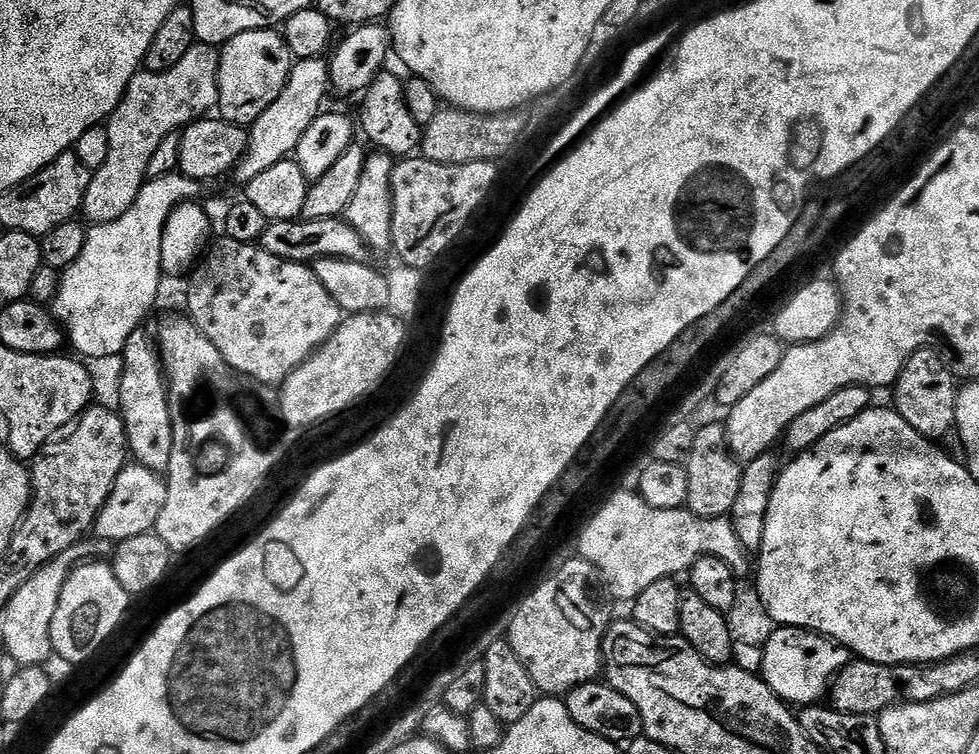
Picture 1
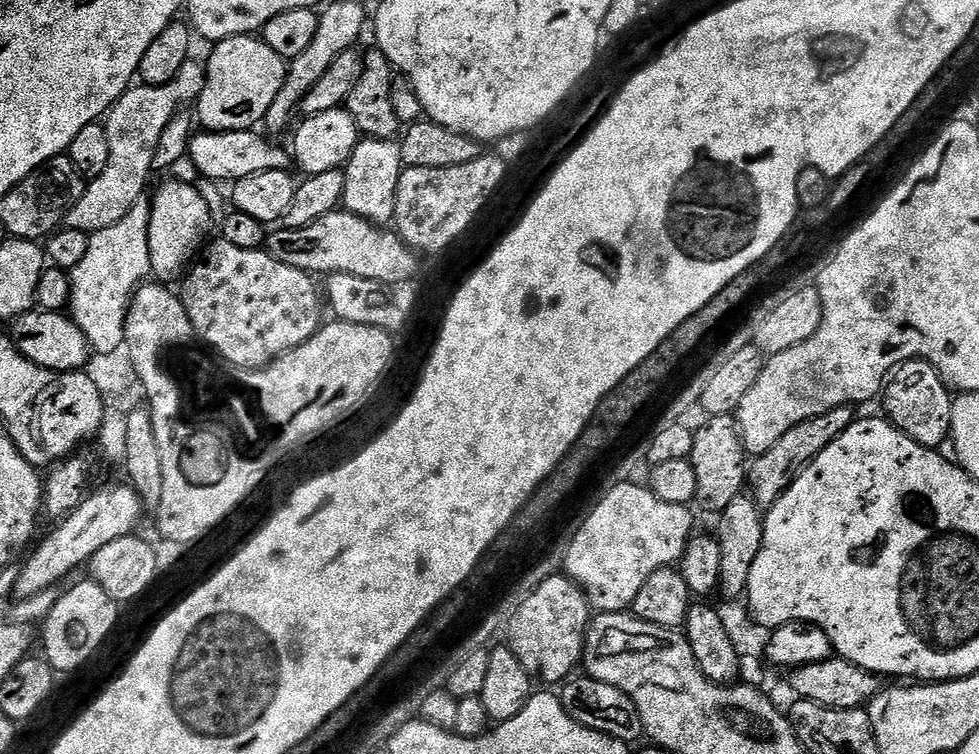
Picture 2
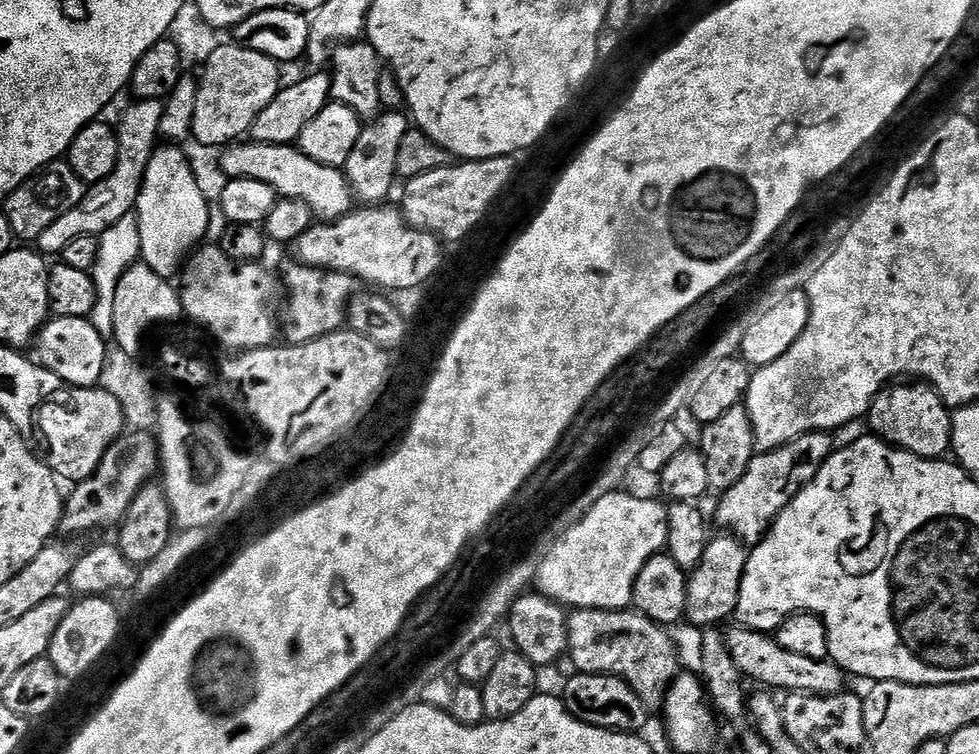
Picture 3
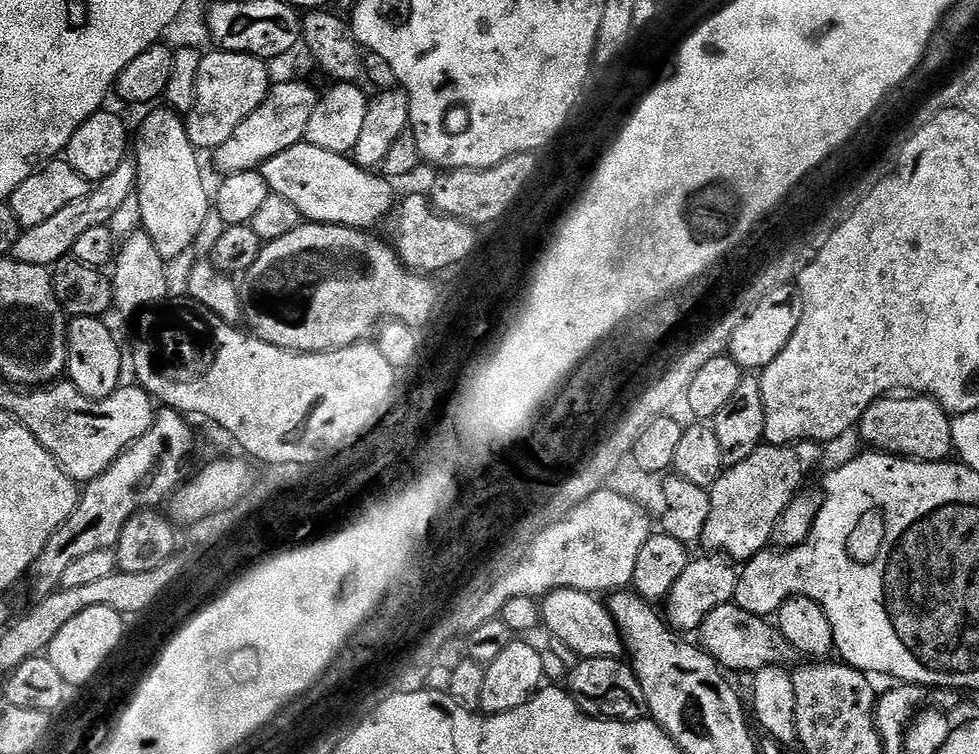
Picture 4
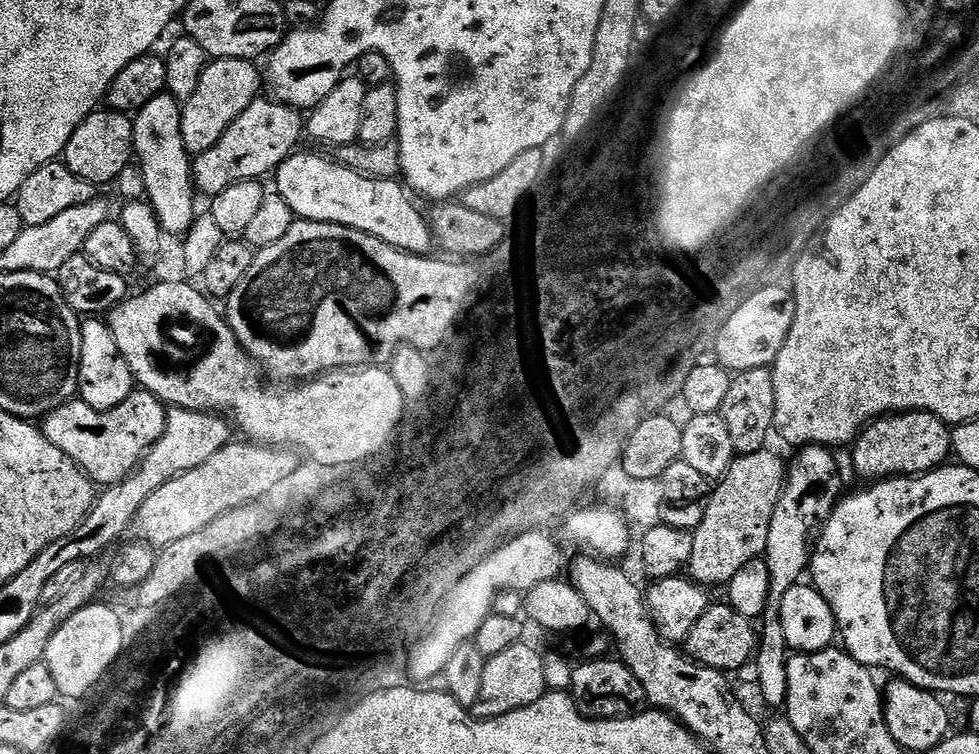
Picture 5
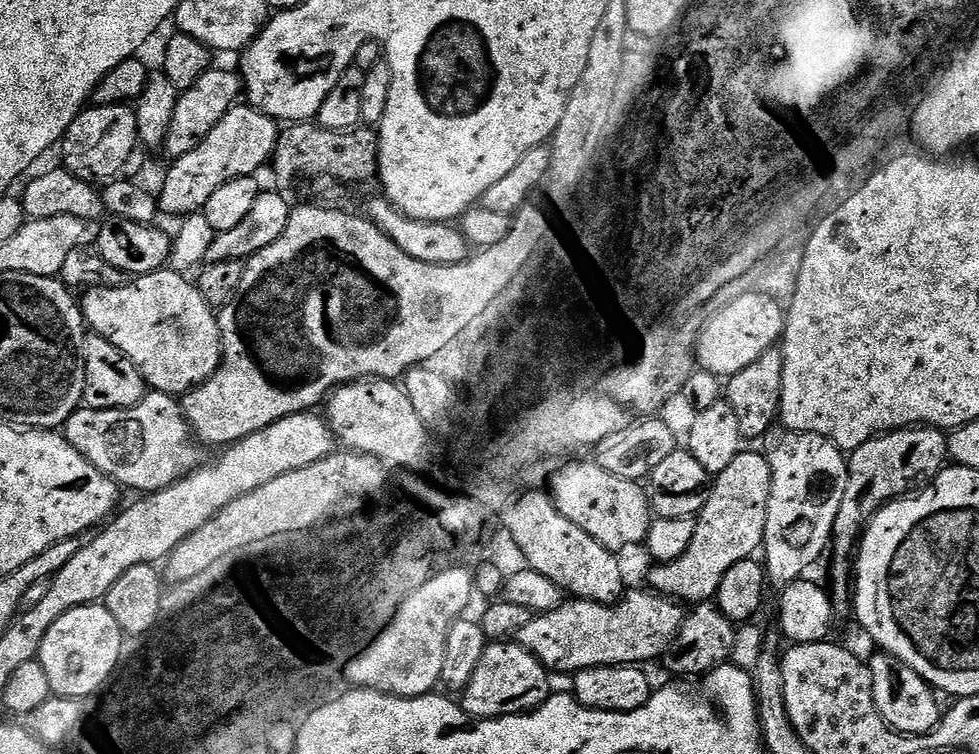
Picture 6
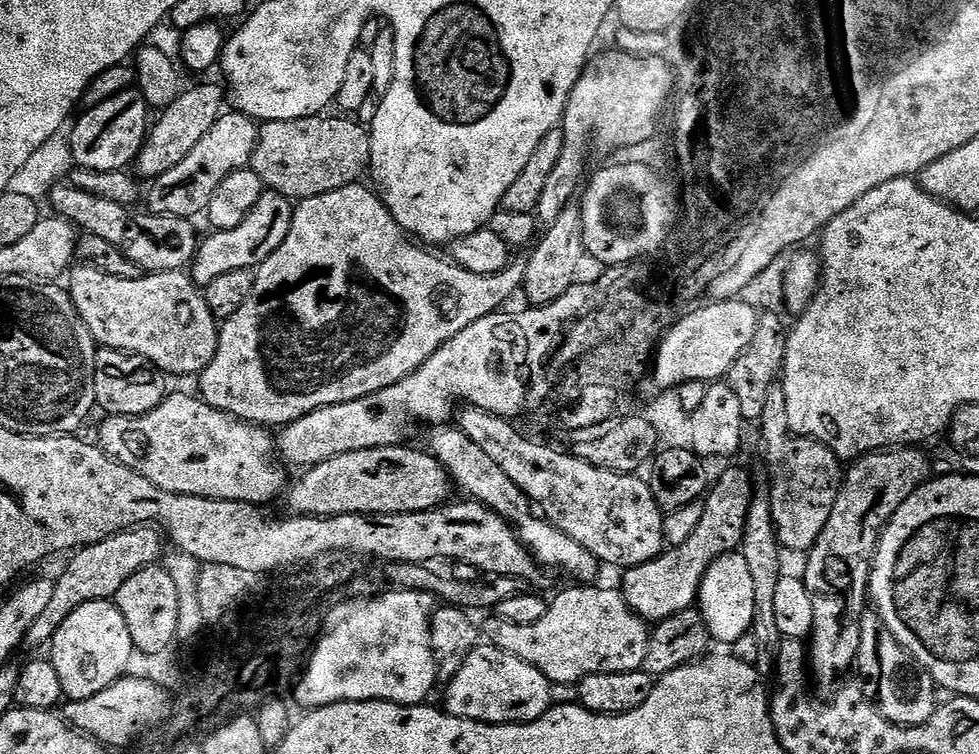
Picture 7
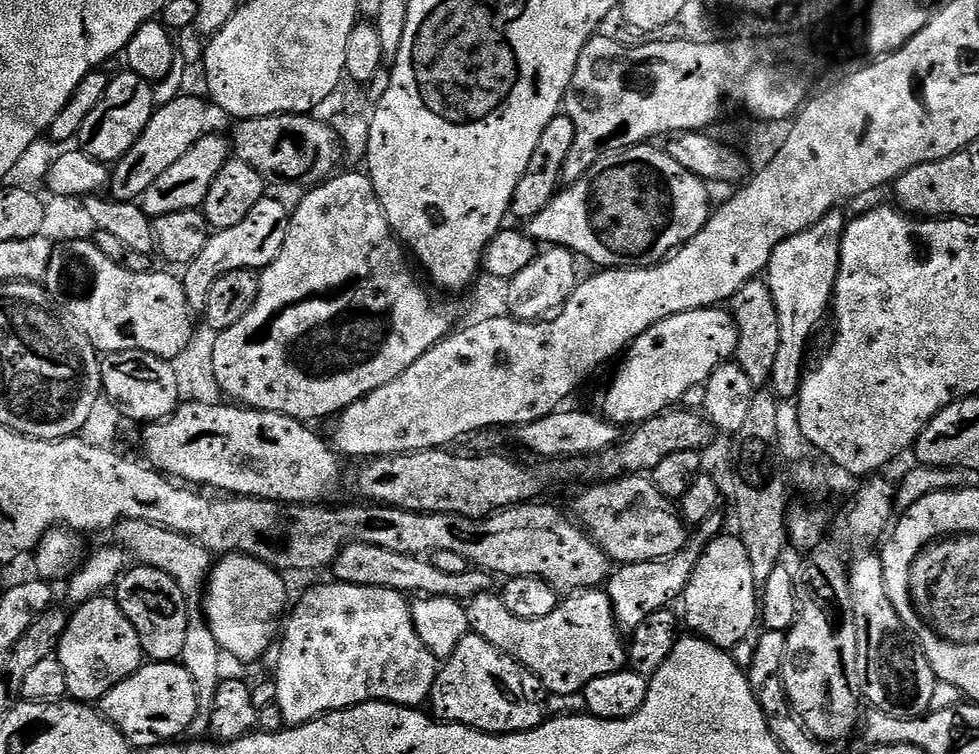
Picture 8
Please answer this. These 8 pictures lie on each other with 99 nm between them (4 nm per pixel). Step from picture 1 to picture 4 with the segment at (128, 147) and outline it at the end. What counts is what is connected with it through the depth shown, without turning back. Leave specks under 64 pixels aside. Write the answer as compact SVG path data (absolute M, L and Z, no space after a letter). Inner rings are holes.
M126 158L122 166L118 166L118 170L110 174L110 178L99 181L86 198L66 206L66 210L58 210L58 214L54 214L54 218L49 218L47 222L42 222L42 226L23 229L18 242L12 247L11 255L30 266L48 268L57 264L62 257L71 253L74 242L78 242L79 236L85 230L103 224L111 225L114 213L122 207L122 202L126 202L126 198L130 198L136 191L136 161Z

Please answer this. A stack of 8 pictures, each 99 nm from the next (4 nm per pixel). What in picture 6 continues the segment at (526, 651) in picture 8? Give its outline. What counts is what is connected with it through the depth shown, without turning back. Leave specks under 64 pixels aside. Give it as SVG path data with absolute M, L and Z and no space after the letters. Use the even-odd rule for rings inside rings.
M629 591L619 602L600 604L597 601L569 599L561 603L553 612L533 615L530 626L520 631L518 643L538 658L549 672L571 672L573 674L587 668L613 668L623 664L647 665L647 660L659 661L674 642L686 615L685 605L658 592Z

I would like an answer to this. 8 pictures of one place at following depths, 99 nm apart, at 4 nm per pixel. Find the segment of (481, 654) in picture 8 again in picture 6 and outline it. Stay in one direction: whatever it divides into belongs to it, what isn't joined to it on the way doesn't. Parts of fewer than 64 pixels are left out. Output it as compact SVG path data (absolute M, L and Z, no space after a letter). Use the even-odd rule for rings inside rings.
M492 642L474 670L474 678L462 694L462 707L466 715L477 720L501 720L504 716L523 716L526 712L535 712L548 701L548 669L541 664L534 654L527 652L518 642Z

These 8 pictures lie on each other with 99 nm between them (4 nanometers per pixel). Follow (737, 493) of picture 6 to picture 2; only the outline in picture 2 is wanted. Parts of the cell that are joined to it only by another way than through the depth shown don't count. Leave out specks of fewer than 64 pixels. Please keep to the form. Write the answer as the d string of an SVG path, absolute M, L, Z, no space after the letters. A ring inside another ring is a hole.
M855 407L835 408L826 414L818 414L818 418L810 418L794 426L794 430L786 430L786 434L778 438L773 448L751 461L747 483L750 485L752 499L760 505L761 509L771 508L772 503L791 486L799 472L815 456L822 454L822 450L826 450L826 446L830 446L830 442L834 442L834 438L838 438L838 434L846 431L856 419L858 419L858 412Z

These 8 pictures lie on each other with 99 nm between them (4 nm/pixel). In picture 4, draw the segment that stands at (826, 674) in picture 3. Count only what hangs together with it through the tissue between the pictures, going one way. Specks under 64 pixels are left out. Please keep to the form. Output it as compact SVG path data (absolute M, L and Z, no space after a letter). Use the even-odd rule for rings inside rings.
M734 602L718 606L718 610L710 613L706 622L702 622L698 644L717 661L721 669L729 673L754 674L763 668L788 666L791 665L791 660L797 659L798 656L798 653L786 643L779 627L771 619L750 614Z

